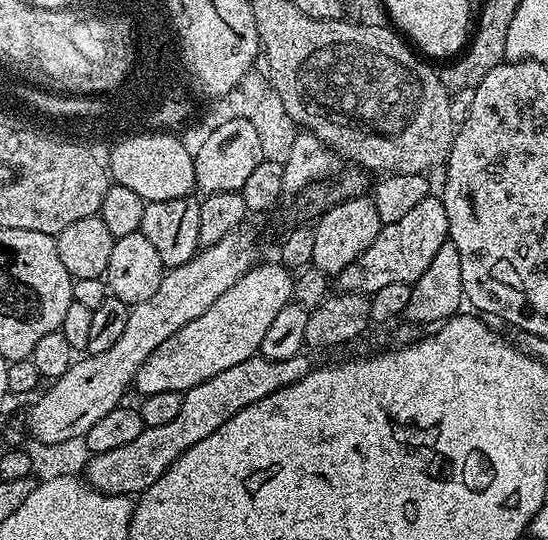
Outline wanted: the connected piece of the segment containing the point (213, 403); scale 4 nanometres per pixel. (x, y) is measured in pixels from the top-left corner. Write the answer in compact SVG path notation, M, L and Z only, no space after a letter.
M305 353L292 356L292 360L268 360L255 356L248 360L240 360L240 364L232 368L224 368L224 372L212 376L212 380L204 380L204 384L196 384L196 388L182 394L180 412L169 424L148 426L142 429L136 440L124 444L124 448L112 448L112 452L100 452L93 455L87 463L84 478L89 485L101 494L124 494L141 496L177 458L192 444L200 444L220 424L232 420L236 412L248 408L248 404L256 404L264 400L264 396L272 396L279 388L288 388L288 384L296 384L312 369L312 362L306 359Z

